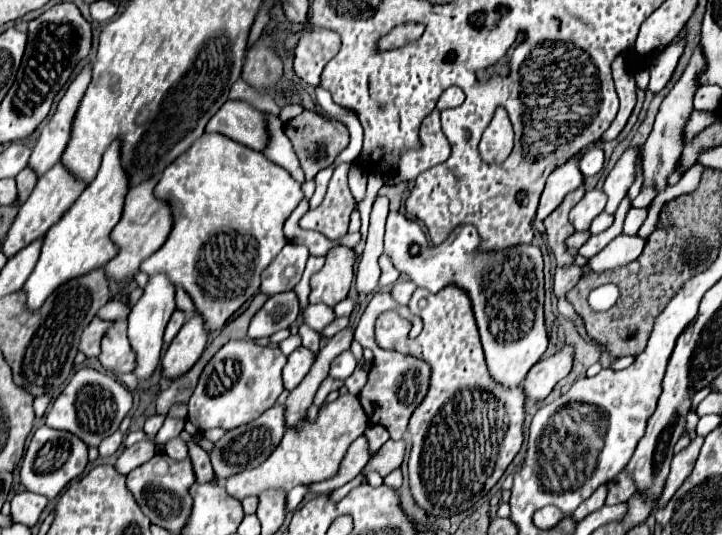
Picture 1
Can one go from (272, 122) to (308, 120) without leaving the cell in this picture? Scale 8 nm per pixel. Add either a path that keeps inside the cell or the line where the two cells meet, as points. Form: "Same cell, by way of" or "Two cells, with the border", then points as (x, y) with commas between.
Two cells, with the border (284, 124), (285, 135), (291, 141), (291, 145), (299, 158), (299, 163), (304, 171), (306, 180)

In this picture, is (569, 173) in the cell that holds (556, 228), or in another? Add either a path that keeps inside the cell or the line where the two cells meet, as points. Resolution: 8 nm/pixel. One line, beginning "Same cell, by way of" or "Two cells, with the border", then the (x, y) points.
Two cells, with the border (544, 221), (559, 207), (563, 199), (571, 191), (579, 188), (580, 184), (584, 182)

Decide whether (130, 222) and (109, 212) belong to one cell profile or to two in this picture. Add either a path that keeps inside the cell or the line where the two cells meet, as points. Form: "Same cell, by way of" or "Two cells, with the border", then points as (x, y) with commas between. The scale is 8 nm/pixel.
Two cells, with the border (104, 268), (104, 264), (109, 263), (119, 252), (119, 246), (111, 239), (111, 233), (115, 225), (121, 220), (124, 202), (130, 187)

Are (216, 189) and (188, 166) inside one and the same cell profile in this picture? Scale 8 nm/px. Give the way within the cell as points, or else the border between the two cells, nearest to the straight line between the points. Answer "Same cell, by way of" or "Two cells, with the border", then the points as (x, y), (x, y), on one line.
Same cell, by way of (204, 175)

